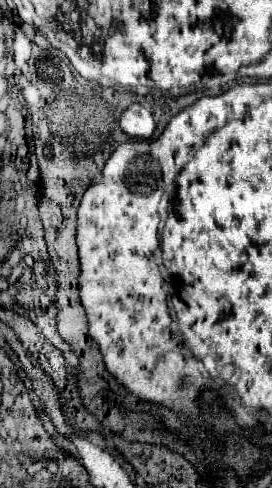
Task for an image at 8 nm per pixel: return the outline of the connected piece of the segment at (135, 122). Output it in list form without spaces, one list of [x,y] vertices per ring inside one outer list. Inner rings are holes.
[[[131,104],[123,114],[121,114],[121,130],[129,136],[139,136],[139,138],[151,138],[155,132],[155,120],[153,114],[143,108],[141,104]]]

